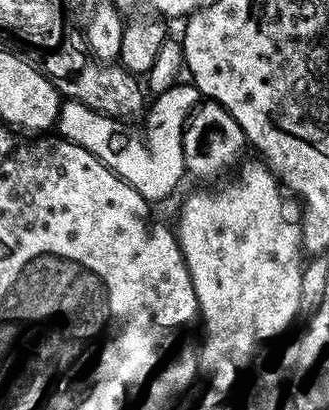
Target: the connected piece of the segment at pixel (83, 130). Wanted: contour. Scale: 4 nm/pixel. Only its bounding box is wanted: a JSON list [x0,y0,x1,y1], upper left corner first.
[56,83,198,203]

